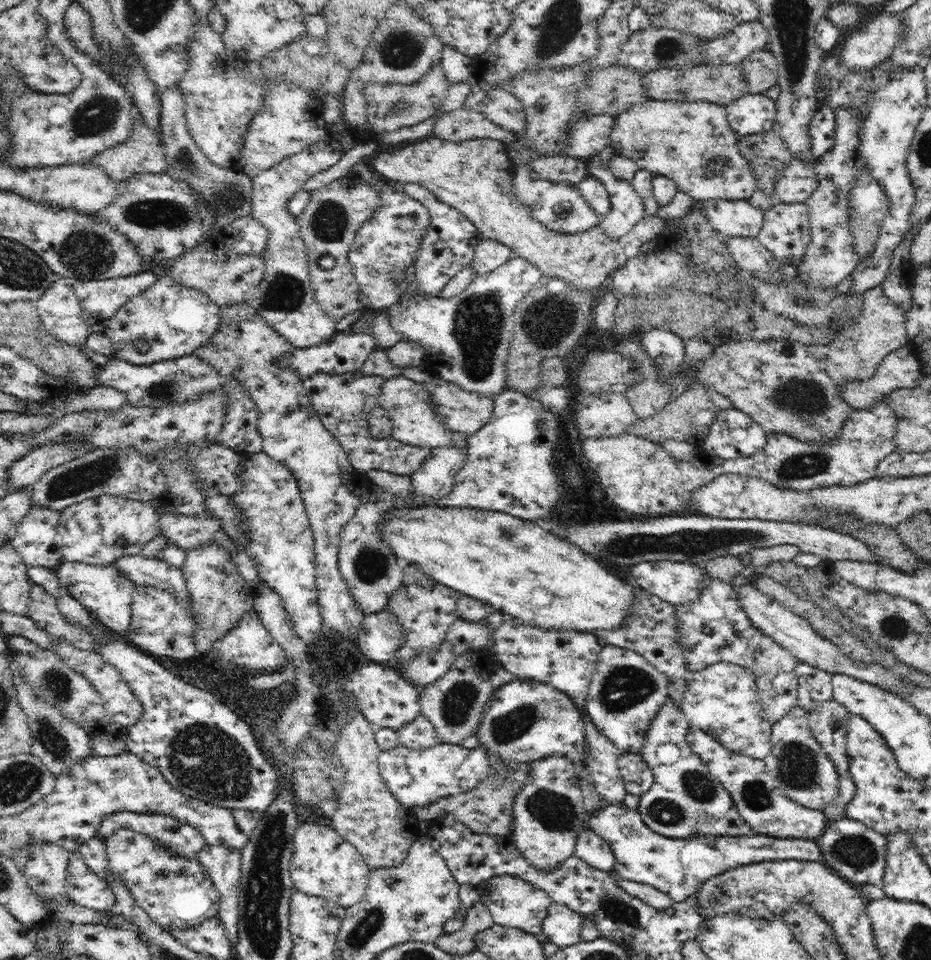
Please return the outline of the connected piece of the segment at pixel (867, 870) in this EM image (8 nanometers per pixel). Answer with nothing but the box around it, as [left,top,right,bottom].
[817,816,888,886]

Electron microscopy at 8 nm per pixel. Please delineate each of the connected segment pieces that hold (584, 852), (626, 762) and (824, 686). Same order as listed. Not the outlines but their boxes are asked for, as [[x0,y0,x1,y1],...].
[[573,829,616,872],[619,753,655,796],[795,662,833,711]]

